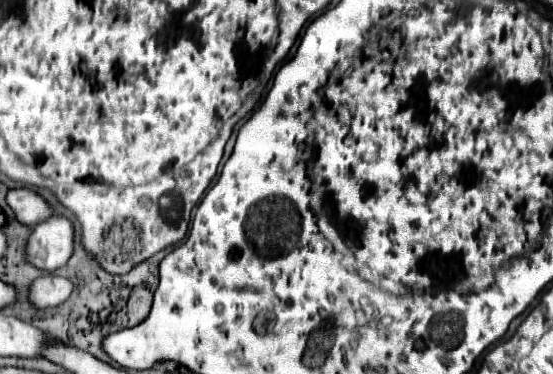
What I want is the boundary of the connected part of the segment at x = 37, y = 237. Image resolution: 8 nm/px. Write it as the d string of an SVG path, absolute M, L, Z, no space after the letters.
M67 218L39 222L25 242L25 260L39 270L55 272L73 254L73 226Z

